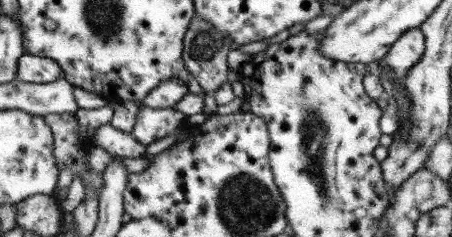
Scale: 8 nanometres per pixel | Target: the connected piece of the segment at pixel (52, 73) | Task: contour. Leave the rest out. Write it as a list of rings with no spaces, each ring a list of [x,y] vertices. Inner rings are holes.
[[[24,55],[18,59],[16,79],[28,83],[45,84],[64,78],[66,73],[50,57]]]

